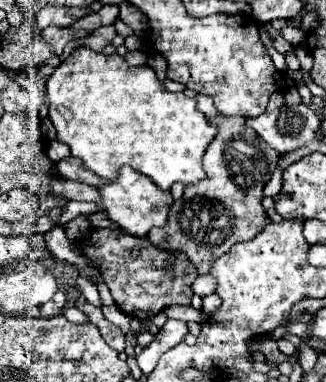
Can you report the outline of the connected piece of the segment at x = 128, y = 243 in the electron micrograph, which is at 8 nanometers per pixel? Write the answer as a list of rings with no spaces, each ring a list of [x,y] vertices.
[[[92,229],[92,235],[86,235],[76,245],[100,267],[116,305],[132,319],[152,319],[176,303],[190,305],[194,295],[192,283],[198,271],[184,253],[172,253],[154,247],[148,239],[112,229]]]

